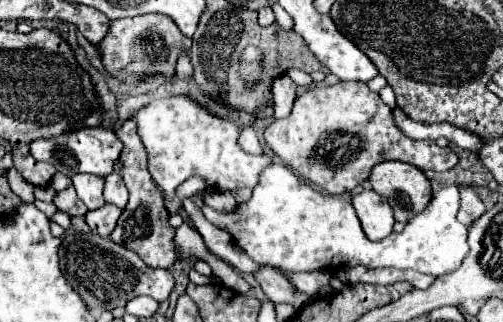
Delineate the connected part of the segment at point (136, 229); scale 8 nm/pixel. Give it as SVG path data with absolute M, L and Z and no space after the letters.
M124 120L124 124L116 130L118 138L124 144L124 150L120 154L120 162L122 168L118 170L120 176L126 182L126 188L130 190L130 200L126 204L126 208L122 210L122 216L118 218L116 228L112 230L110 238L130 250L134 250L148 266L152 268L172 268L174 264L174 228L168 224L168 210L164 206L162 200L162 192L158 190L158 186L154 184L150 172L148 172L148 156L144 150L144 144L136 132L136 120Z

